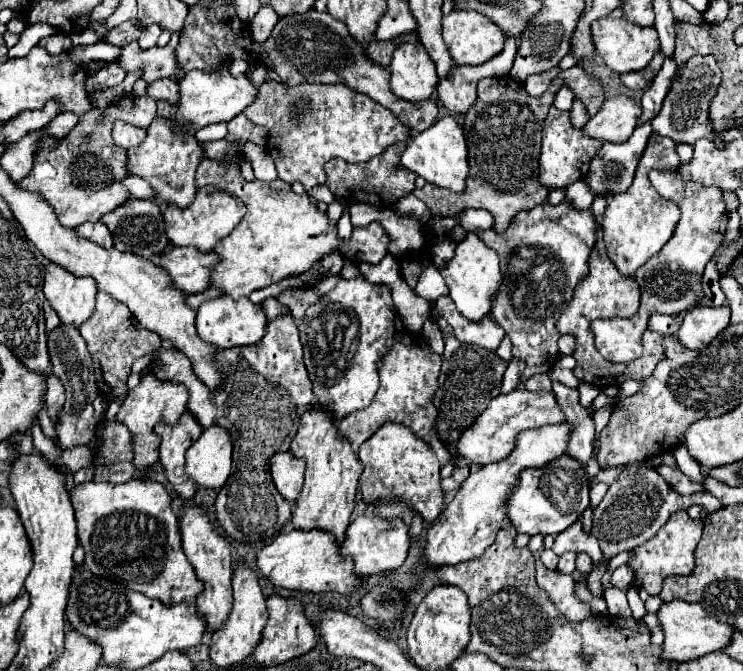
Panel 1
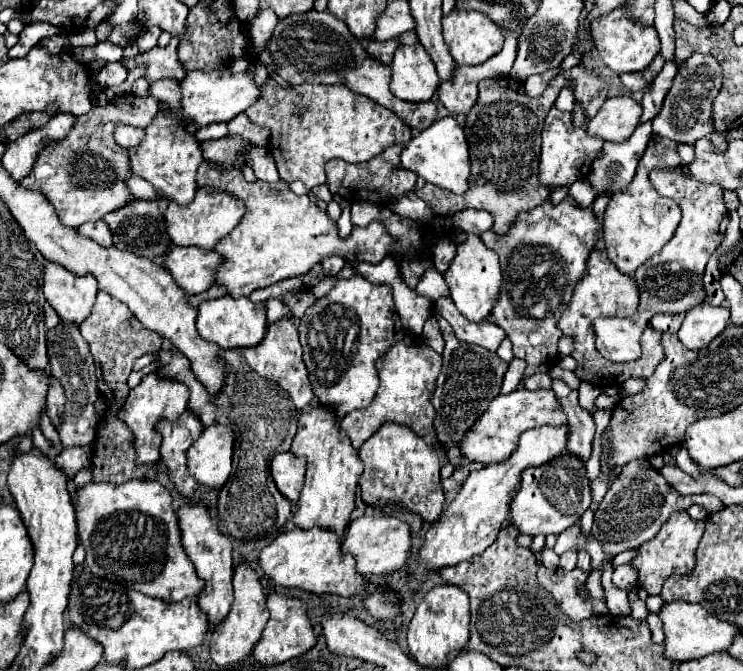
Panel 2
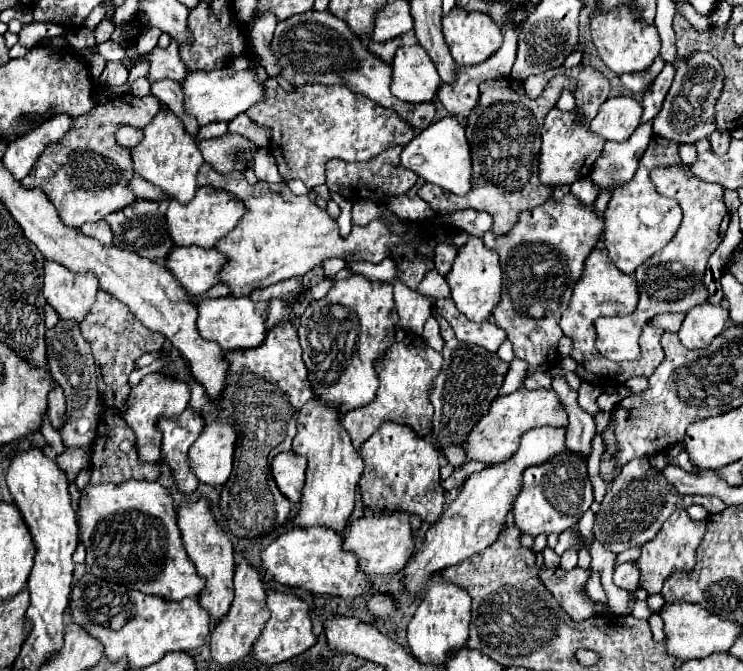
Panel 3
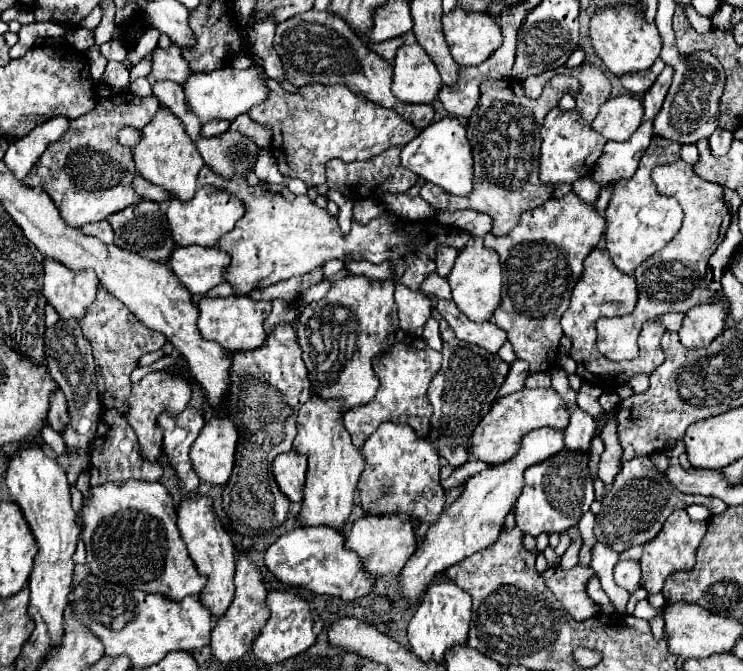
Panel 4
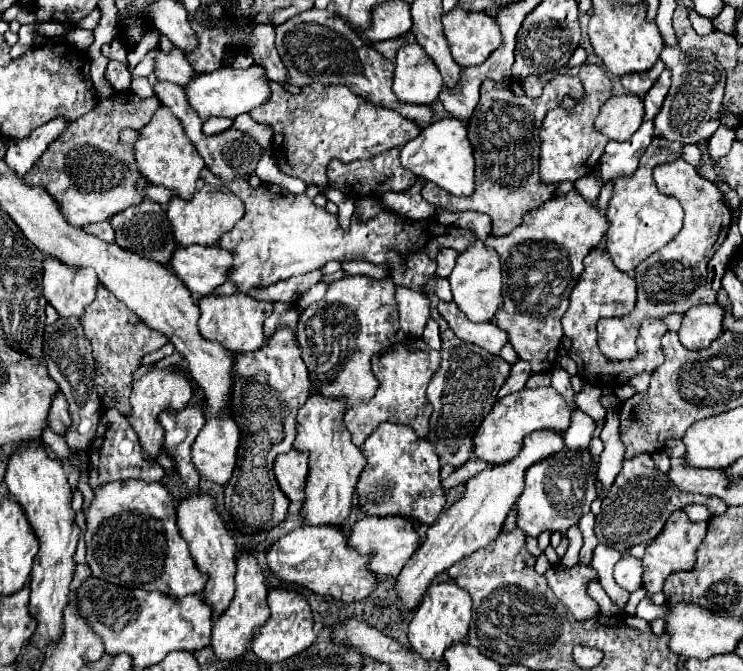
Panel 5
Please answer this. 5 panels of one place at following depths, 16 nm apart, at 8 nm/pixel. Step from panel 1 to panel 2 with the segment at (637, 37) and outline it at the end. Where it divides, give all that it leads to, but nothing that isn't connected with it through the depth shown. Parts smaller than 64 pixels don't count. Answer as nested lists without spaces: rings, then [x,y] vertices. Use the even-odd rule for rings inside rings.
[[[624,6],[614,8],[606,16],[594,18],[590,22],[590,36],[592,36],[594,48],[598,50],[604,64],[612,72],[616,72],[618,76],[626,74],[626,72],[646,70],[650,66],[650,62],[654,60],[654,56],[660,52],[660,38],[658,38],[656,28],[654,26],[644,26],[644,24],[632,20]]]

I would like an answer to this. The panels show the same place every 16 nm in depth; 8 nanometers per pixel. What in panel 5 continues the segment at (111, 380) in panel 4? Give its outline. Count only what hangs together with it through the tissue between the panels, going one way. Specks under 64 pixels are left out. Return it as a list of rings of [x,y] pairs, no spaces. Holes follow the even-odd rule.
[[[98,284],[96,298],[82,316],[82,326],[86,338],[92,342],[92,356],[95,360],[96,390],[102,400],[102,406],[114,406],[120,414],[130,414],[130,390],[132,390],[132,372],[140,368],[142,358],[150,352],[156,352],[168,342],[168,336],[152,330],[138,318],[124,302],[120,302],[112,292]]]

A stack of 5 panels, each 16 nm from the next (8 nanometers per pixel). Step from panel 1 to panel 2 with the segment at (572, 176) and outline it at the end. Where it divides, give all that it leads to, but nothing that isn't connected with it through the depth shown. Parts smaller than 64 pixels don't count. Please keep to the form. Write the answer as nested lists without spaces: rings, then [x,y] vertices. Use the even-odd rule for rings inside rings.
[[[550,110],[544,128],[542,128],[542,154],[540,154],[540,182],[544,186],[568,186],[574,184],[578,178],[586,178],[592,166],[592,160],[600,154],[604,140],[598,136],[588,136],[586,126],[576,128],[572,124],[572,112]]]

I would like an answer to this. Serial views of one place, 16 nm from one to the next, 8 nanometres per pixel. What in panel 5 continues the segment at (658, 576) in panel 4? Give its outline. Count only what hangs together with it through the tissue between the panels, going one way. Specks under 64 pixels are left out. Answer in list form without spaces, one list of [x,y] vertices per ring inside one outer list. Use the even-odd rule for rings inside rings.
[[[680,510],[680,512],[674,512],[664,530],[660,532],[660,536],[646,548],[646,554],[644,554],[644,576],[642,576],[642,582],[644,582],[644,588],[648,590],[648,594],[656,594],[662,590],[662,584],[666,580],[668,574],[672,572],[678,572],[678,570],[692,570],[694,568],[694,560],[696,560],[696,550],[700,546],[700,542],[704,540],[706,536],[706,522],[690,522],[688,516]]]

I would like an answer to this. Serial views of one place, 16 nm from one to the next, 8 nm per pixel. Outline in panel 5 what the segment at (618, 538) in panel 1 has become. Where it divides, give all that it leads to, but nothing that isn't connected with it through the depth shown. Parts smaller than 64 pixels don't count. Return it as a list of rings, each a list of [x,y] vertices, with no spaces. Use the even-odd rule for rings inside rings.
[[[644,452],[640,456],[628,458],[624,460],[624,468],[622,472],[616,476],[610,492],[606,494],[604,502],[602,502],[602,512],[596,516],[596,526],[594,532],[598,536],[598,540],[610,548],[616,548],[620,552],[626,552],[628,548],[642,544],[646,540],[652,540],[656,534],[662,532],[668,516],[680,508],[684,508],[686,504],[698,502],[704,504],[714,516],[716,514],[724,514],[726,512],[726,504],[724,500],[720,500],[718,496],[702,496],[702,494],[676,494],[676,486],[668,480],[668,476],[664,472],[660,472],[654,462],[652,462],[652,454]]]

